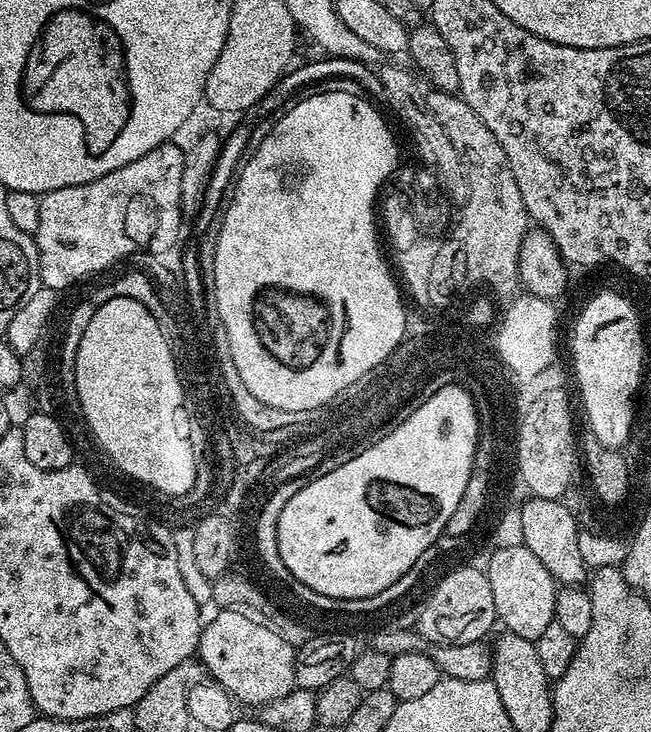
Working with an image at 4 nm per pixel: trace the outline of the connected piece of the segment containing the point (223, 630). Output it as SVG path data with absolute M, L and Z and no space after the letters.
M220 610L215 614L217 616L209 624L207 621L203 625L198 649L198 660L212 675L209 677L241 705L269 704L290 694L296 687L296 653L293 645L235 610Z

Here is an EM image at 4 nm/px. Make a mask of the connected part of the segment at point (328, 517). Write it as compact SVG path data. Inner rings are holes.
M446 390L441 396L431 396L423 406L418 406L410 419L402 422L396 428L390 430L384 438L374 442L368 449L362 451L350 461L342 462L342 466L330 470L323 476L314 475L298 494L290 498L290 502L285 504L285 509L281 511L278 518L277 540L278 550L281 551L283 562L288 567L290 574L304 583L310 590L317 591L318 594L329 595L332 599L364 599L367 596L378 594L387 588L387 580L393 580L396 576L403 576L412 566L429 551L427 548L432 543L439 541L445 535L447 522L450 514L458 510L458 502L462 502L462 490L466 490L466 482L470 482L472 469L466 465L467 460L472 460L472 436L474 435L474 422L469 418L469 407L466 400L462 398L460 391Z

